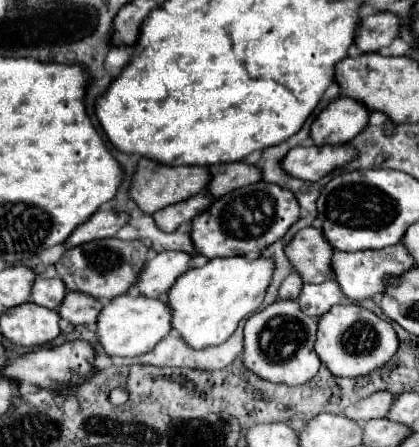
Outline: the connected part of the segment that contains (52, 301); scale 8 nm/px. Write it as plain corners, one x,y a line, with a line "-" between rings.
36,278
34,286
32,286
30,302
50,308
50,310
56,310
58,304
64,300
64,296
66,296
66,286
62,284
60,278
52,278
52,280

